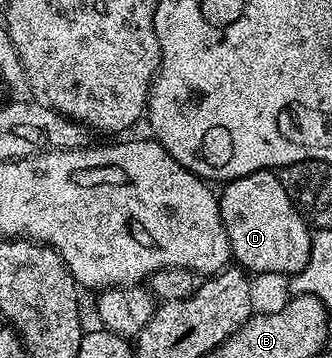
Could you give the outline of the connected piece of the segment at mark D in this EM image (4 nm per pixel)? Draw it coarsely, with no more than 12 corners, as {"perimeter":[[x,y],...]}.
{"perimeter":[[277,171],[217,193],[230,255],[293,278],[312,228]]}

